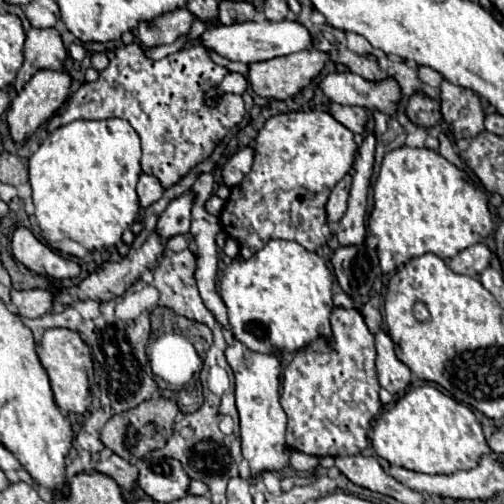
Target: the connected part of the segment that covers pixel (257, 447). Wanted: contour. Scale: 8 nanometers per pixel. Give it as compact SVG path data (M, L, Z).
M234 339L226 349L228 365L236 377L236 407L240 413L240 437L242 437L242 455L250 463L252 475L262 471L280 471L288 465L288 447L284 443L286 433L286 413L280 405L280 371L282 355L280 353L256 353L250 351L244 343Z

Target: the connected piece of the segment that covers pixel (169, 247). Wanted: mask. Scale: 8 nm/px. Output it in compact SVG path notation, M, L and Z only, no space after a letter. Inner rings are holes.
M186 233L186 235L178 235L178 237L172 237L170 241L164 243L164 251L182 251L182 249L188 247L188 241L190 241L190 239L192 239L190 233Z

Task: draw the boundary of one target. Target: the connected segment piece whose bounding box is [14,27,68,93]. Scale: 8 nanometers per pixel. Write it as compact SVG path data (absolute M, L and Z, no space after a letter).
M30 29L24 43L24 65L16 75L14 89L20 93L34 73L40 69L64 71L68 51L62 45L58 29Z

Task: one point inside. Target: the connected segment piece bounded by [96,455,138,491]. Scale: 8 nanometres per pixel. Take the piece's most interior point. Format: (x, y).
(124, 474)

